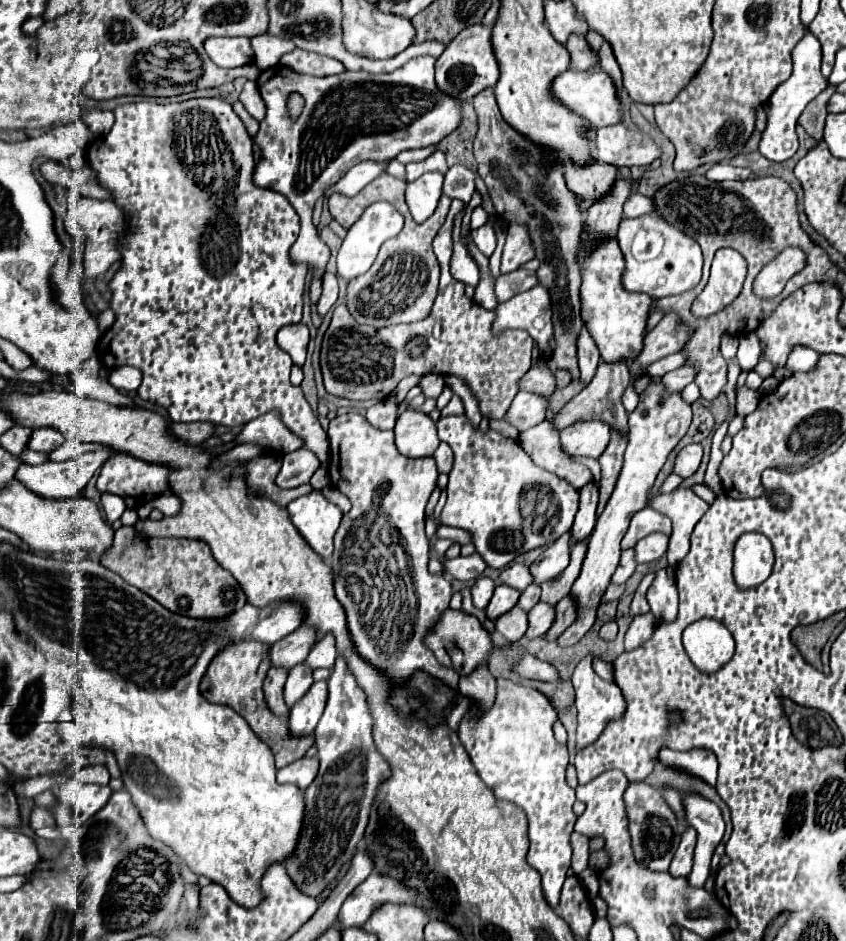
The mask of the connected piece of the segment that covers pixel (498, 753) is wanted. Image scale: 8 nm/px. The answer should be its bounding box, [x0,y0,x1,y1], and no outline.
[458,679,576,909]

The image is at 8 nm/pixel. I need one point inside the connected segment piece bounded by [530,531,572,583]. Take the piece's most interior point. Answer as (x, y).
(553, 561)

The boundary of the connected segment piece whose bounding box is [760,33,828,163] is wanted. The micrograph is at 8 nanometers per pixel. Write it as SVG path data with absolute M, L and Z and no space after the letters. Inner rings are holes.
M806 33L802 37L802 41L794 47L792 51L792 63L794 63L794 71L790 75L788 81L784 81L770 97L770 101L766 103L764 111L768 115L768 127L762 133L762 141L760 141L760 153L776 163L782 163L786 159L790 159L796 149L798 149L798 137L796 137L796 121L800 117L800 113L804 111L804 107L818 97L828 81L822 77L820 73L820 61L822 61L822 51L820 51L820 43L812 33Z

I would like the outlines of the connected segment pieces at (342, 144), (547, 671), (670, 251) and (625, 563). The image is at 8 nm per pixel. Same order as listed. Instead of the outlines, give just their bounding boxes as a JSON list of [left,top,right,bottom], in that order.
[[254,55,462,303],[516,655,558,681],[616,213,702,299],[612,549,636,583]]

